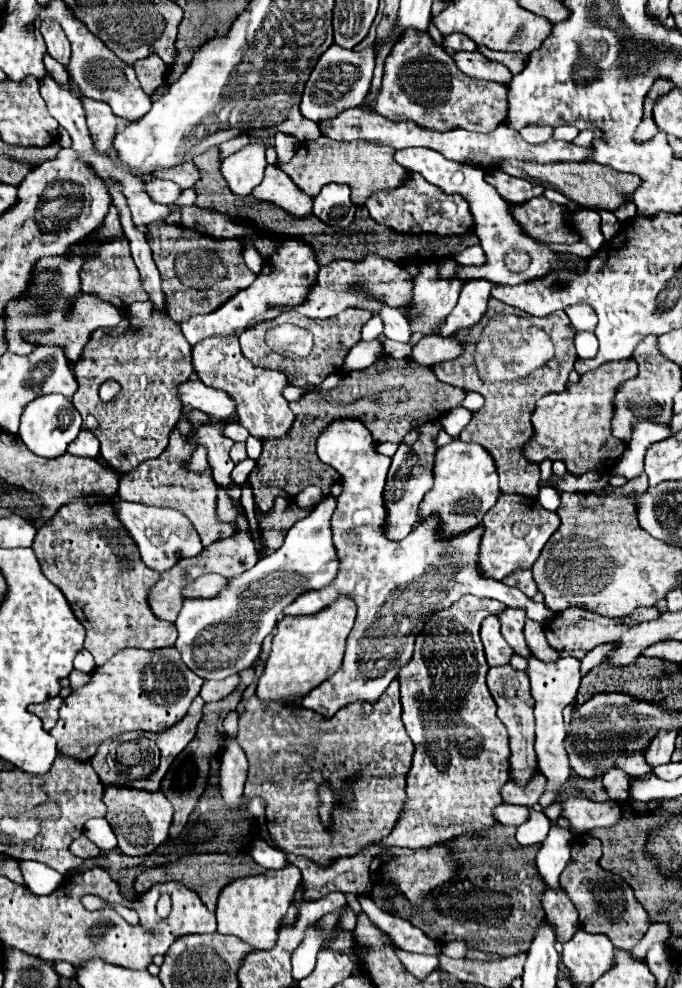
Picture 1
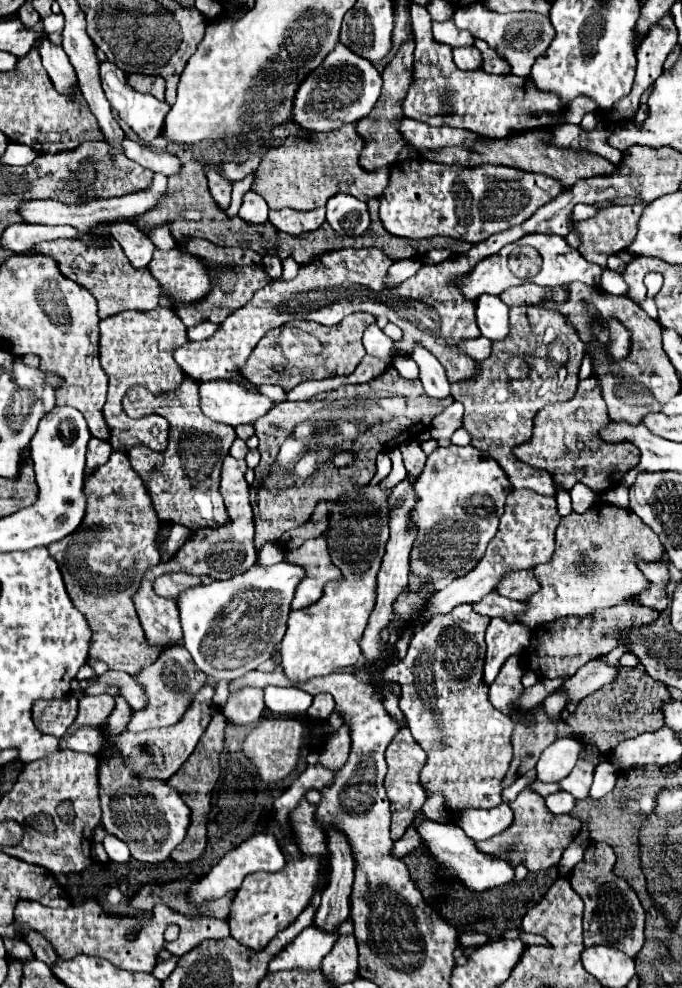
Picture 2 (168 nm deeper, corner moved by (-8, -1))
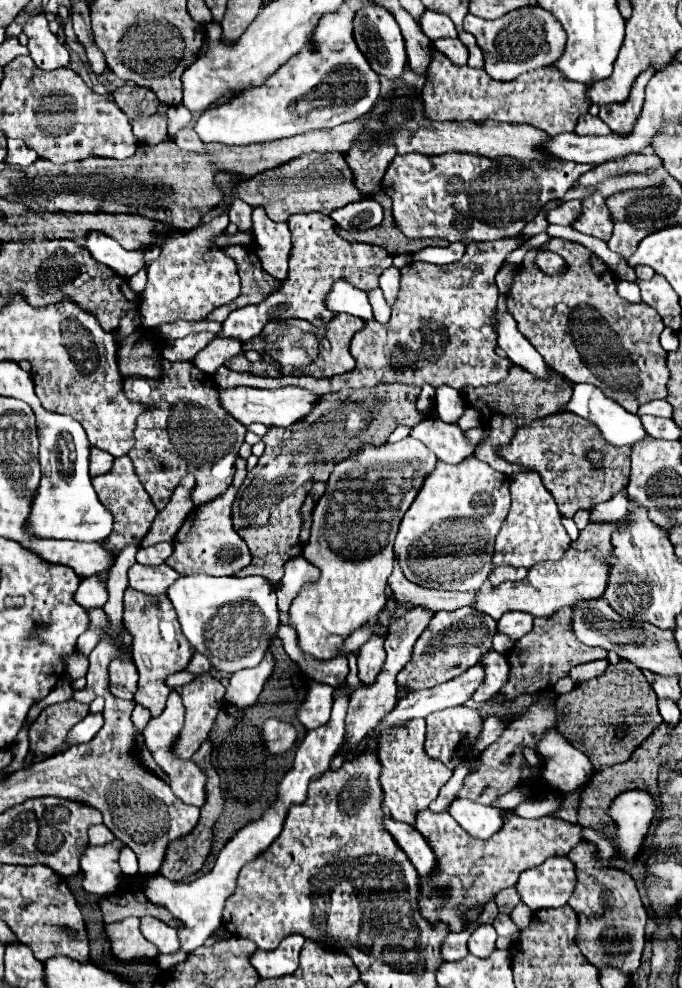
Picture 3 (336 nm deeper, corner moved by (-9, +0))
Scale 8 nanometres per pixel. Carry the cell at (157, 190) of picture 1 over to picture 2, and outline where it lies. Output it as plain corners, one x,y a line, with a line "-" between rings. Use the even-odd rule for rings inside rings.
162,173
154,175
152,187
146,191
138,191
138,193
130,193
124,197
116,197
116,199
92,199
88,203
78,203
78,205
62,205
58,201
22,201
20,203
20,215
28,221
28,223
40,223
40,225
70,225
76,227
80,231
92,229
96,227
100,221
110,221
110,219
124,219
124,217
132,217
132,215
140,215
150,211
150,207
154,207
158,203
158,199
166,193
166,183
168,177
162,177

